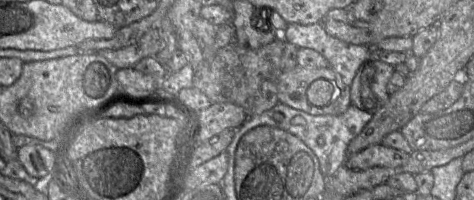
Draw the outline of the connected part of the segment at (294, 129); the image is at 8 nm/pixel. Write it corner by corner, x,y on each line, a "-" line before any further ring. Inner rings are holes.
279,104
263,110
261,113
244,120
237,128
230,128
242,132
242,136
257,126
280,128
299,138
316,156
322,175
327,178
333,176
346,161
346,148
348,143
369,122
372,114
359,110
350,105
343,113
338,115
312,116
289,106
-
273,113
281,113
280,122
276,122

